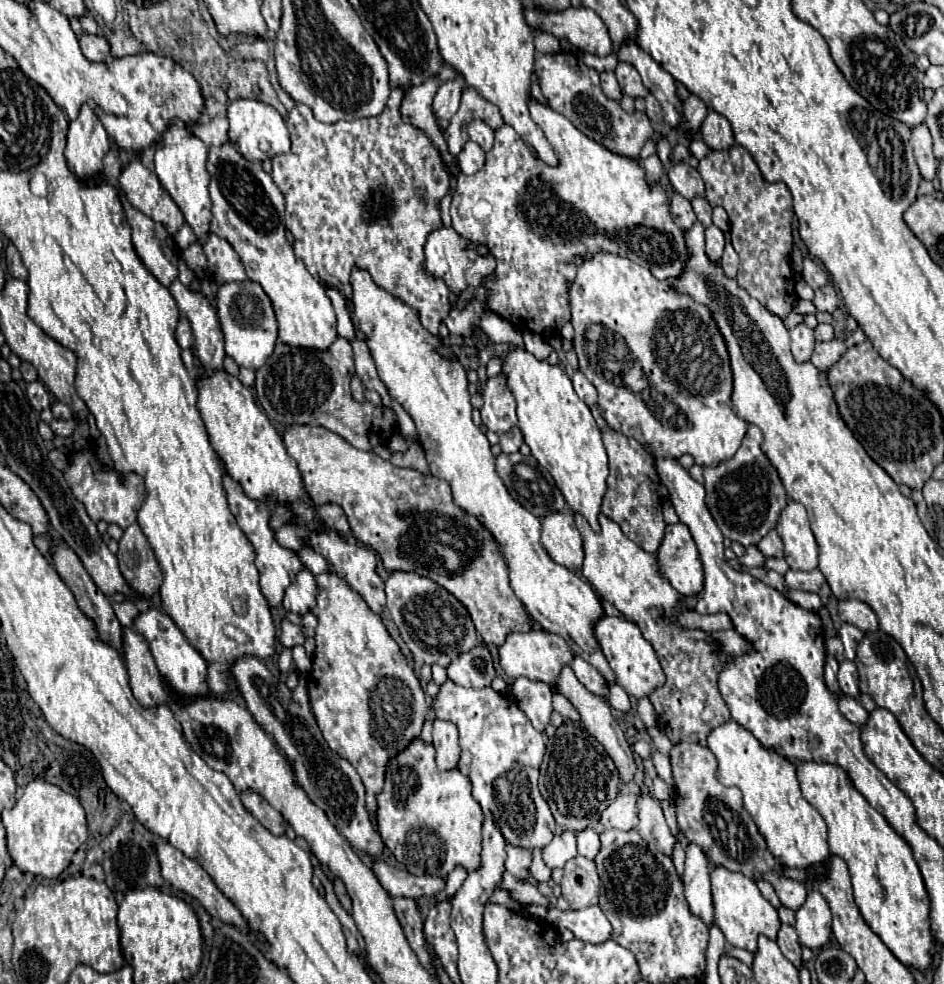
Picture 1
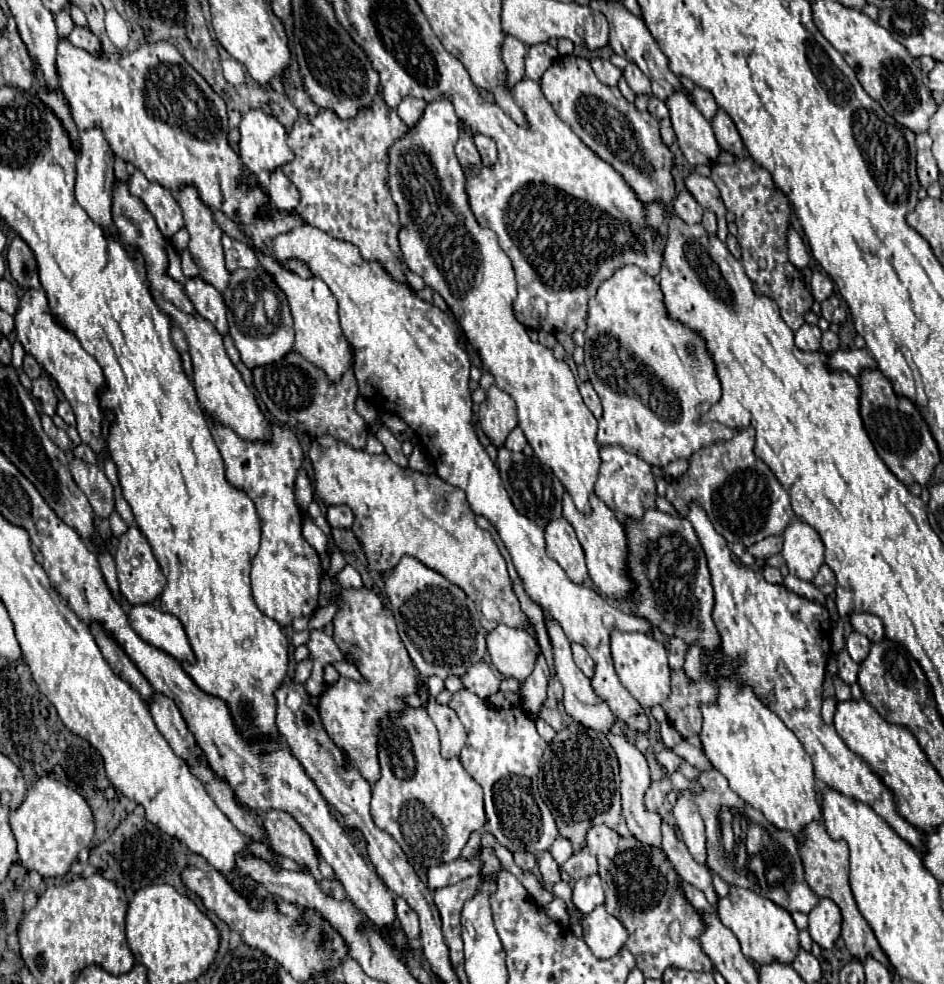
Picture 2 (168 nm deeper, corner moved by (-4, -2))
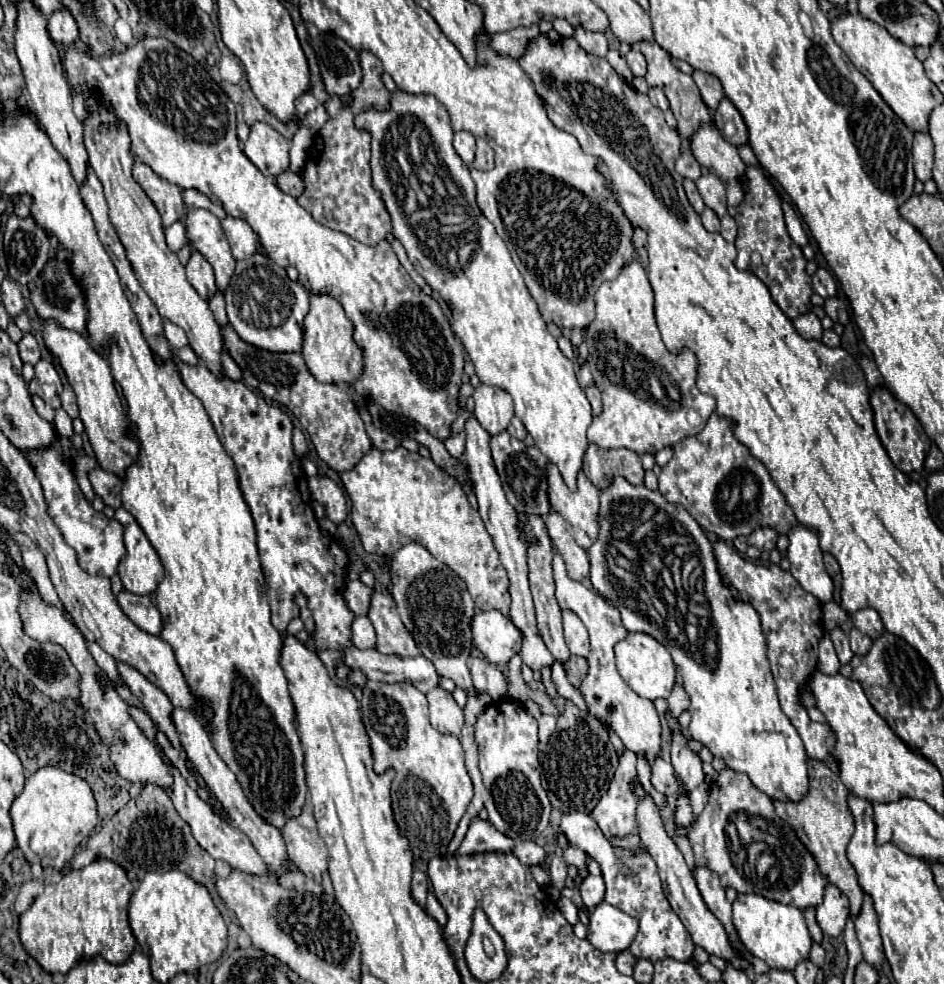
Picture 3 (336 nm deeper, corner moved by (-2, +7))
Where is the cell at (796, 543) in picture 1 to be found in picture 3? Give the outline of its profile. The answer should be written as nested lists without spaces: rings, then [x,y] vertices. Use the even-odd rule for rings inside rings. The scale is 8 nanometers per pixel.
[[[795,525],[795,529],[787,533],[787,539],[787,559],[791,563],[791,575],[801,583],[805,591],[813,593],[821,603],[831,601],[833,581],[825,571],[817,533],[809,527]]]

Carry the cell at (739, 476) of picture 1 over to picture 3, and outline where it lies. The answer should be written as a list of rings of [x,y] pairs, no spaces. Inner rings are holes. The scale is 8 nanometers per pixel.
[[[717,413],[709,417],[699,435],[687,437],[673,447],[673,459],[659,475],[659,491],[667,501],[687,509],[703,531],[725,541],[749,535],[759,527],[771,527],[787,535],[787,531],[797,525],[793,509],[787,505],[767,467],[735,439],[733,421]]]

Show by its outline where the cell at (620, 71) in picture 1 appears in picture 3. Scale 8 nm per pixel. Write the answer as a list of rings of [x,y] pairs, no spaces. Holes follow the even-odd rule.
[[[633,49],[627,53],[627,65],[629,65],[629,69],[633,71],[635,77],[643,77],[645,71],[647,71],[645,57],[639,51],[633,51]]]

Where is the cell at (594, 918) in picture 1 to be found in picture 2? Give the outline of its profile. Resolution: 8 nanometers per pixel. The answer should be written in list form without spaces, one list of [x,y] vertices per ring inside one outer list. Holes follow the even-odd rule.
[[[597,906],[591,914],[583,918],[581,924],[587,946],[601,960],[615,956],[629,938],[625,926],[613,914],[609,914],[605,906]]]

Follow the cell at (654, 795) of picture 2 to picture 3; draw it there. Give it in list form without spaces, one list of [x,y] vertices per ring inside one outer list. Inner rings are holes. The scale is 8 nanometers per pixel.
[[[657,757],[653,767],[651,767],[651,783],[663,795],[675,795],[679,785],[681,785],[673,767],[671,767],[671,763],[663,761],[661,757]]]

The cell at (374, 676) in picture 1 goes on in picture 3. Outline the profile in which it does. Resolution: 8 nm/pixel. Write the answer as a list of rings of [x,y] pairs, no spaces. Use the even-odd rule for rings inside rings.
[[[373,593],[369,613],[367,613],[371,625],[377,633],[377,645],[375,649],[385,655],[399,655],[399,657],[417,657],[421,655],[411,633],[403,627],[393,597]]]

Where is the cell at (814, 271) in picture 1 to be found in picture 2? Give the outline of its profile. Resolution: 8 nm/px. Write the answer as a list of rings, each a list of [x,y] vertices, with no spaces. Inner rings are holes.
[[[821,270],[813,272],[811,294],[813,294],[813,298],[817,302],[823,302],[823,300],[827,300],[833,294],[833,282],[831,282],[831,278],[825,272],[821,272]]]

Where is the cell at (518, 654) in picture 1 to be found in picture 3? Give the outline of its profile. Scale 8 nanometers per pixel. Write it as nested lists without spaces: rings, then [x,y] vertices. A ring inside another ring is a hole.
[[[499,611],[477,613],[471,623],[475,647],[495,665],[507,665],[513,655],[521,651],[521,633]]]

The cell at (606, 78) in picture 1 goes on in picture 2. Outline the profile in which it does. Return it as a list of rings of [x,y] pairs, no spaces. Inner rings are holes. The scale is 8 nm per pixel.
[[[593,58],[591,68],[601,82],[605,82],[609,86],[617,86],[617,82],[621,78],[621,70],[615,68],[607,58]]]

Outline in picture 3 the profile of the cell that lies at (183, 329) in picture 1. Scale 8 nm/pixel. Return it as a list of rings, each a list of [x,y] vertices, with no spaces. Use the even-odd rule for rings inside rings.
[[[163,319],[163,331],[165,331],[165,337],[167,337],[167,341],[169,341],[169,345],[171,345],[173,349],[179,349],[179,347],[187,345],[185,331],[183,331],[181,327],[177,327],[175,323]]]

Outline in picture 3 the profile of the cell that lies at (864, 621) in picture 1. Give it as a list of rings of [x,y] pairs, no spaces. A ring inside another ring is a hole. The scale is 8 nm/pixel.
[[[867,607],[867,609],[859,609],[859,611],[855,611],[855,613],[851,615],[851,619],[853,619],[853,625],[855,625],[861,633],[869,635],[871,639],[881,637],[883,631],[885,631],[883,621],[881,621],[881,617],[879,617],[879,613],[877,613],[875,609],[869,609],[869,607]]]

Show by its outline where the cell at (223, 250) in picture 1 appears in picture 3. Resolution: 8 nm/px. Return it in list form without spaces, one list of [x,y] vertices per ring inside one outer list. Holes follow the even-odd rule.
[[[227,215],[221,221],[221,225],[235,259],[247,259],[257,251],[257,235],[243,219],[235,219]]]

